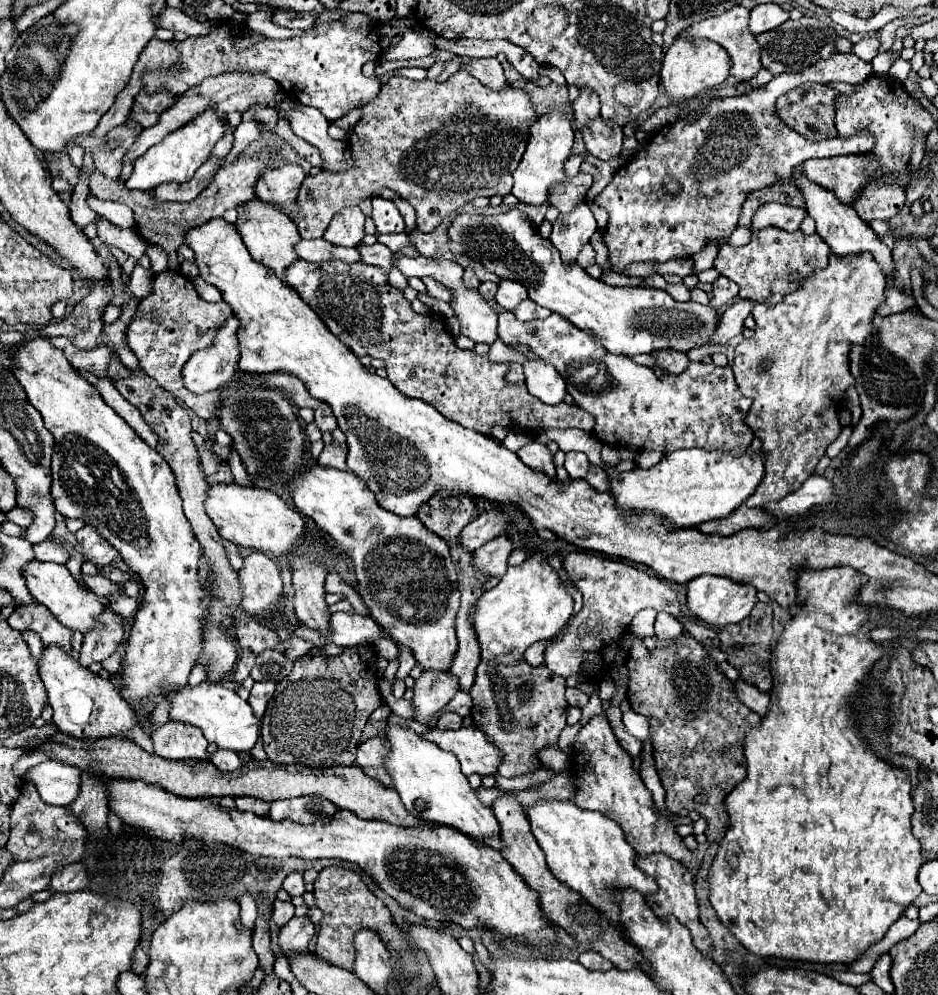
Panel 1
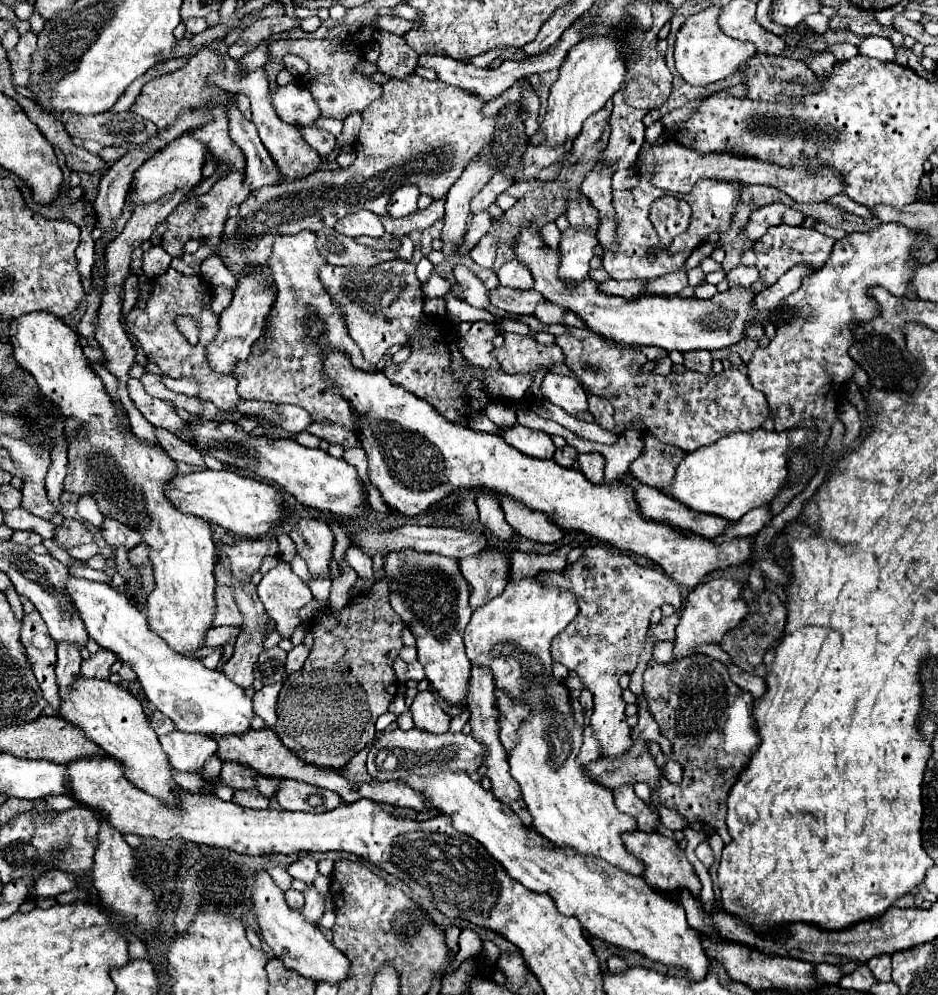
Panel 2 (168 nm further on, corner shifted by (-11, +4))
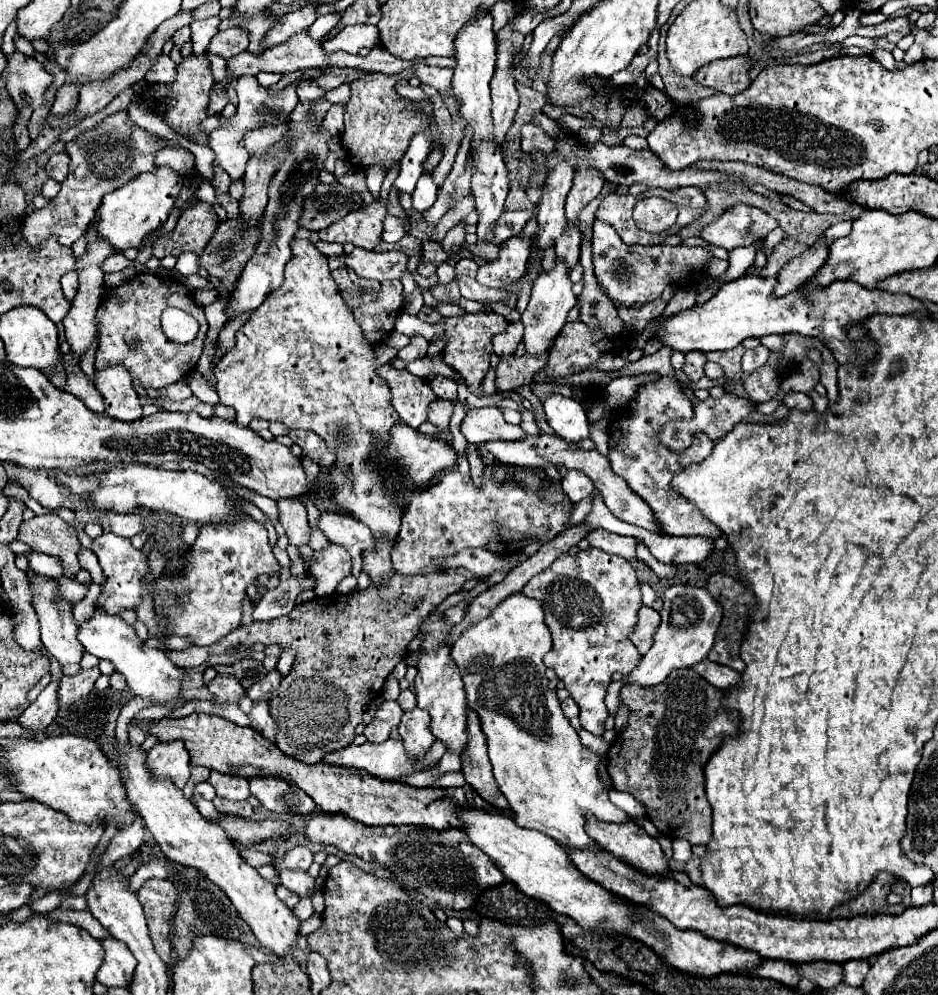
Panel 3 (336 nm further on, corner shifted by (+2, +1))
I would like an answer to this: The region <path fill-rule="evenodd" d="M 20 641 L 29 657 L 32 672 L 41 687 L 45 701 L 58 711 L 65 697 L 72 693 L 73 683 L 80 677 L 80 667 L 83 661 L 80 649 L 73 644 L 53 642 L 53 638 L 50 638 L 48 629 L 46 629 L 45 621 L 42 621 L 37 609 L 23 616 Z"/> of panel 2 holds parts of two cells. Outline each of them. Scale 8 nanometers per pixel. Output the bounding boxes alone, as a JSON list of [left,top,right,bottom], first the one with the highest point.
[[20,609,62,711],[56,643,83,701]]

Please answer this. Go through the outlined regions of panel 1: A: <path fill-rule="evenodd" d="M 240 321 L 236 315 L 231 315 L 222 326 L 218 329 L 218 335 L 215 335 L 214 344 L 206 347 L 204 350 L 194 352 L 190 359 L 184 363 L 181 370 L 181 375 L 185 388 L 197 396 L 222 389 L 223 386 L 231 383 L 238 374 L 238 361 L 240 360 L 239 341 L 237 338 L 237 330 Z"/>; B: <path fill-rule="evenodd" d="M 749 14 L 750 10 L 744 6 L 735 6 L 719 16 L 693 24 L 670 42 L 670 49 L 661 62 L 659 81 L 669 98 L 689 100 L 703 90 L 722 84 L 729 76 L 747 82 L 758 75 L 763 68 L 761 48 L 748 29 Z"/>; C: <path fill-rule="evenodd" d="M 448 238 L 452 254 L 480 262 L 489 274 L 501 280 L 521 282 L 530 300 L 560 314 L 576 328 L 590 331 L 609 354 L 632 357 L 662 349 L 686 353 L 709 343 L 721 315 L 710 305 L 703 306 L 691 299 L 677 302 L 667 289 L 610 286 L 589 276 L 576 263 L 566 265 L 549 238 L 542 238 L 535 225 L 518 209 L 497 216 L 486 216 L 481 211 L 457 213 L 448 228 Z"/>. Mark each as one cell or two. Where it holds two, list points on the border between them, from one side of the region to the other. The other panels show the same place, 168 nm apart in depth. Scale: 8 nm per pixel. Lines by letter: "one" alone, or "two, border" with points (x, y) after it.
A: one
B: two, border (680, 35), (690, 40), (706, 38), (718, 43), (729, 56), (729, 75)
C: one

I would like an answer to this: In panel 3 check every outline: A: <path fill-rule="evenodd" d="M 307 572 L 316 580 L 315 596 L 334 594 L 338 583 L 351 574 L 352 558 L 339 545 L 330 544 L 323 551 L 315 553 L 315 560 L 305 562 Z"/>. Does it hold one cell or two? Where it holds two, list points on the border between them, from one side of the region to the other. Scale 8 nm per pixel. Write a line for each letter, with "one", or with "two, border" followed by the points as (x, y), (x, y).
A: one

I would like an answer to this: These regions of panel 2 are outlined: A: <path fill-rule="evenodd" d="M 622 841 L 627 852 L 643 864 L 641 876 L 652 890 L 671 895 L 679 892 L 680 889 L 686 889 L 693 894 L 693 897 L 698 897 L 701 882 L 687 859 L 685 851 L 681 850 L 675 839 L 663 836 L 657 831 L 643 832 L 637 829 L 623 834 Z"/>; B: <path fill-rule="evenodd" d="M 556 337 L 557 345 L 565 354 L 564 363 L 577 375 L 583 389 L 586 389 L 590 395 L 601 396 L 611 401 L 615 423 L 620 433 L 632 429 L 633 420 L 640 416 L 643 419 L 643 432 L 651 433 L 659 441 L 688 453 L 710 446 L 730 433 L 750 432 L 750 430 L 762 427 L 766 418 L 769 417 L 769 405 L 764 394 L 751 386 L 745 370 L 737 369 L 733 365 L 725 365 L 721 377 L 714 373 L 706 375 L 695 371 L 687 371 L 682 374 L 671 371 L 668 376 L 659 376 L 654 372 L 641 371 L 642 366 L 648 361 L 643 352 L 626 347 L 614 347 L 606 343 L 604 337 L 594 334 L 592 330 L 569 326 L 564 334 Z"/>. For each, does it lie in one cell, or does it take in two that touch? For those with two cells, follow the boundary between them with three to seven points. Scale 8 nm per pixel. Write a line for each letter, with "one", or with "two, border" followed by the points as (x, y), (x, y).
A: one
B: one

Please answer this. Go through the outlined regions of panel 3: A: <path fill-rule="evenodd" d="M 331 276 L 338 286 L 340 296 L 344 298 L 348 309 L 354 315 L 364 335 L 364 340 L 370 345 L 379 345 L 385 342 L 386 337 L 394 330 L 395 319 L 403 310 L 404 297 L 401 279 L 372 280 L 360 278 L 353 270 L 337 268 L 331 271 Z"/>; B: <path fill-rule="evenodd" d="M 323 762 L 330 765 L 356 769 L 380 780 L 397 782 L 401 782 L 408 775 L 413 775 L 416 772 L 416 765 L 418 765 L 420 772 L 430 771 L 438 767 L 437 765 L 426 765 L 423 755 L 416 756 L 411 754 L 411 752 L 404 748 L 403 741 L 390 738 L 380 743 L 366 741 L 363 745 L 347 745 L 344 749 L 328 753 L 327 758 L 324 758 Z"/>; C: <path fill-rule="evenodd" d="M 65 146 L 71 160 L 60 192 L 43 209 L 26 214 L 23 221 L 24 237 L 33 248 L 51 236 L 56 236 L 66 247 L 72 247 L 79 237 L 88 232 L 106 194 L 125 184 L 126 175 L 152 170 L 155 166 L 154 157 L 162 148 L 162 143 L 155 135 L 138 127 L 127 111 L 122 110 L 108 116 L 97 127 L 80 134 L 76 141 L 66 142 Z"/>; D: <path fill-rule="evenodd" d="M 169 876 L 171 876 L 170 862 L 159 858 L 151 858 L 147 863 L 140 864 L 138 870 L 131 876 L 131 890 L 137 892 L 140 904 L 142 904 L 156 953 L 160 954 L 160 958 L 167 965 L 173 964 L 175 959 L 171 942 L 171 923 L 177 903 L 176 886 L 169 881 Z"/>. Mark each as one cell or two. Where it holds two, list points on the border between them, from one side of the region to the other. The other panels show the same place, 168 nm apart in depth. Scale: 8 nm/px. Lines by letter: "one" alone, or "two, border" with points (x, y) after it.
A: one
B: one
C: one
D: two, border (167, 879), (149, 878), (137, 892)

